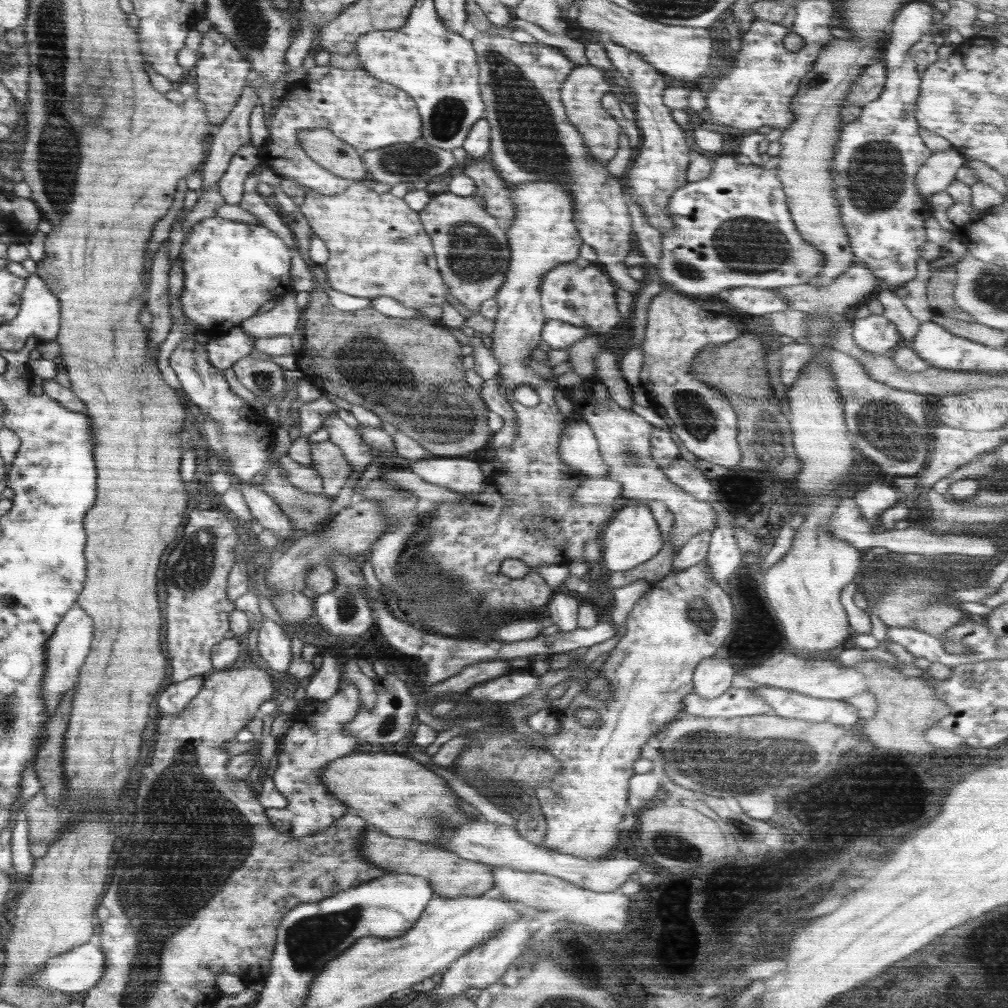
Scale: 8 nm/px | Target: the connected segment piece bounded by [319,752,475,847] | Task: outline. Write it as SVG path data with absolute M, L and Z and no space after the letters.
M378 752L376 754L355 753L344 756L344 758L339 758L339 760L327 765L319 778L328 791L346 804L348 809L355 808L358 816L364 819L370 828L387 836L413 839L436 847L439 839L443 836L442 834L446 832L446 828L452 830L452 828L458 828L462 824L468 824L468 822L475 820L472 814L466 814L460 809L458 806L459 797L439 772L432 772L424 764L403 754Z

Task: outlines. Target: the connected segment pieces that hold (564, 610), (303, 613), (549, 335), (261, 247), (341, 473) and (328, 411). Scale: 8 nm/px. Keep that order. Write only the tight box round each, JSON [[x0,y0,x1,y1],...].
[[546,591,580,633],[269,592,313,627],[541,319,592,350],[178,216,295,333],[311,442,352,497],[299,394,339,437]]

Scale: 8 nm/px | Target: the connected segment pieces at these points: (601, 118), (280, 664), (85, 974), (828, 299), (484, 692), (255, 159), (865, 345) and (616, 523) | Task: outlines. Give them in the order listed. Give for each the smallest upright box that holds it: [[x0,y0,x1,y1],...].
[[560,65,621,164],[257,616,292,673],[26,934,106,992],[774,262,877,315],[467,670,540,703],[218,142,260,204],[851,315,902,355],[600,504,666,573]]

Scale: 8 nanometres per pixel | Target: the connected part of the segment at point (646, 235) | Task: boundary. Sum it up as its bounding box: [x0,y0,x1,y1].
[626,200,662,267]

